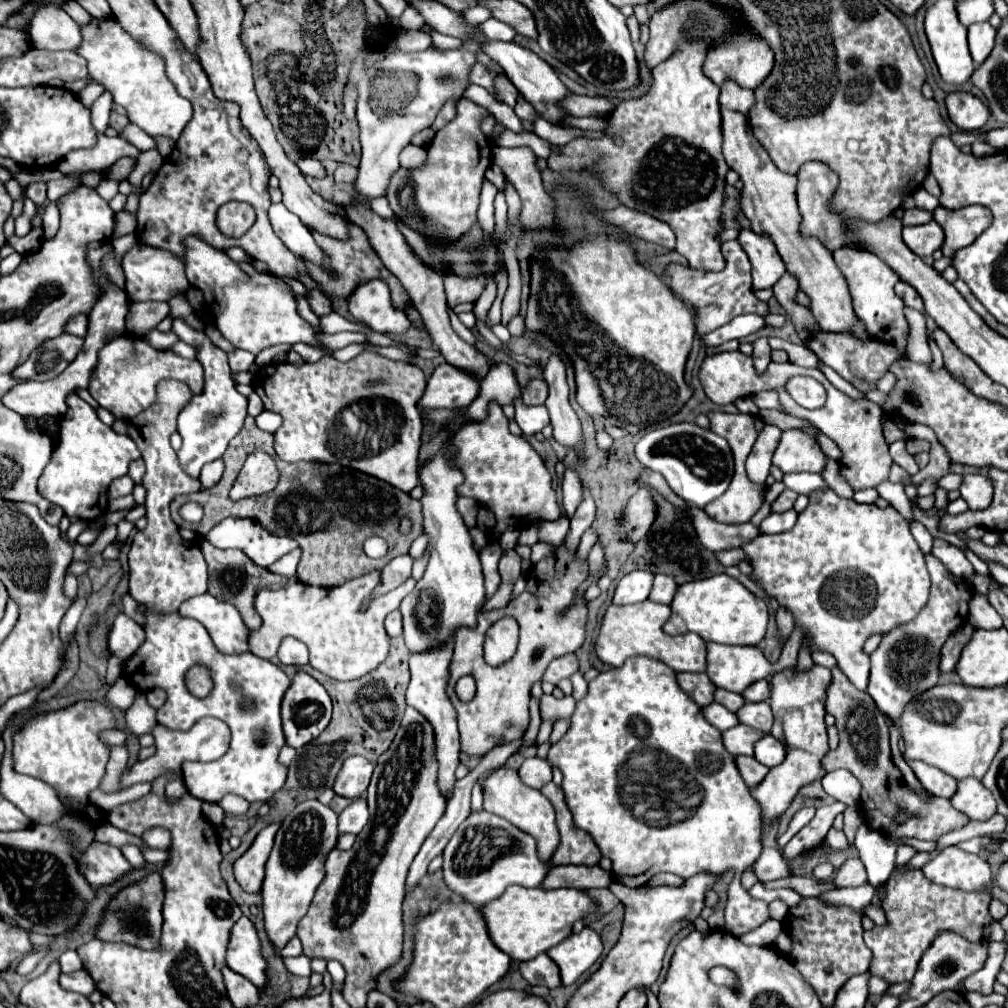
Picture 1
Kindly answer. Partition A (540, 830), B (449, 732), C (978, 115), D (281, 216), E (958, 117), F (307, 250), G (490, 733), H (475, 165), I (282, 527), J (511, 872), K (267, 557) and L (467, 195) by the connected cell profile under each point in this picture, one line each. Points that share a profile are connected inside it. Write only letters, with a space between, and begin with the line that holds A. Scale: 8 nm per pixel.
A
B
C E
D F
G
H L
I
J
K

